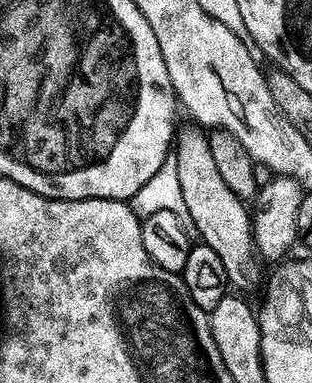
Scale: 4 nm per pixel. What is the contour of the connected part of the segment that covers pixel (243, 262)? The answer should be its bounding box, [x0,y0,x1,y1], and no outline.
[173,129,265,291]

